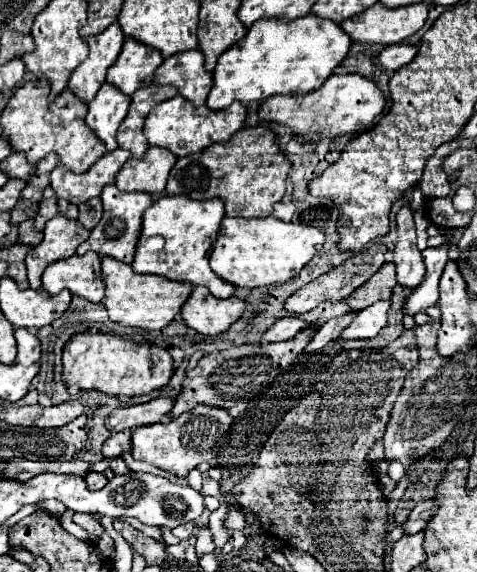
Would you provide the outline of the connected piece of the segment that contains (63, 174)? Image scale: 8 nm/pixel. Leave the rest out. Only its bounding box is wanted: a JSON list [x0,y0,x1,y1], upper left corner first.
[50,149,130,203]

